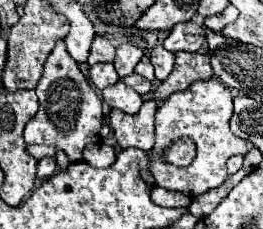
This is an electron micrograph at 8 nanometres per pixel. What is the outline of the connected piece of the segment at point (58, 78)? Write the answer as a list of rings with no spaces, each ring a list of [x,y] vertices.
[[[62,40],[56,44],[52,54],[46,58],[42,76],[36,86],[36,94],[40,100],[40,110],[24,128],[26,144],[56,146],[68,154],[70,162],[80,162],[82,150],[86,144],[102,142],[108,136],[110,128],[102,112],[102,102],[98,94],[94,92],[94,88],[90,88],[78,64],[68,54]]]

